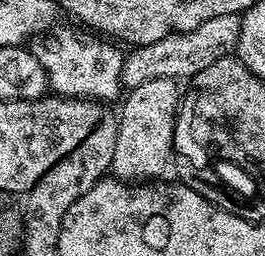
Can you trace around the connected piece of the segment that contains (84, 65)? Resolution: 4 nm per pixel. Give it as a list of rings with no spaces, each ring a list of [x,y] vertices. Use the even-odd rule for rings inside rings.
[[[63,33],[48,45],[34,46],[33,52],[35,58],[43,64],[43,70],[47,72],[50,88],[58,96],[81,97],[88,101],[108,103],[107,101],[113,100],[118,93],[121,93],[124,54],[118,53],[114,49],[116,46],[108,40],[91,37]]]

